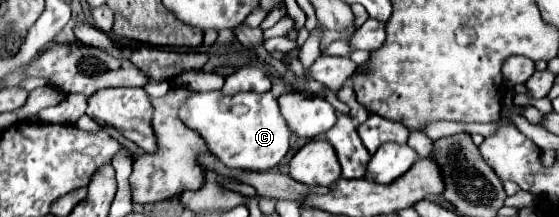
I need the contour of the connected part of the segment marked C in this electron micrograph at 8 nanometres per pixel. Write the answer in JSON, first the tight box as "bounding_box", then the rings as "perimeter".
{"bounding_box":[180,91,290,171],"perimeter":[[[220,91],[196,93],[186,99],[180,107],[180,117],[184,123],[198,131],[210,151],[232,169],[248,169],[248,171],[268,171],[276,167],[282,157],[288,153],[290,131],[280,115],[280,107],[276,97],[268,93],[238,93],[238,95],[222,95]]]}

